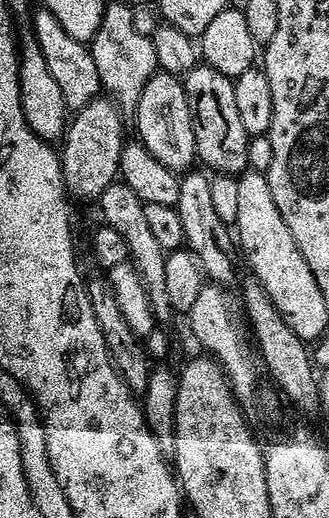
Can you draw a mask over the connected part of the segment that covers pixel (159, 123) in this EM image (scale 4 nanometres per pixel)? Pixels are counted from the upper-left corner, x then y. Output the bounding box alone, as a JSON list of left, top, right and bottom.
[134,70,197,173]

